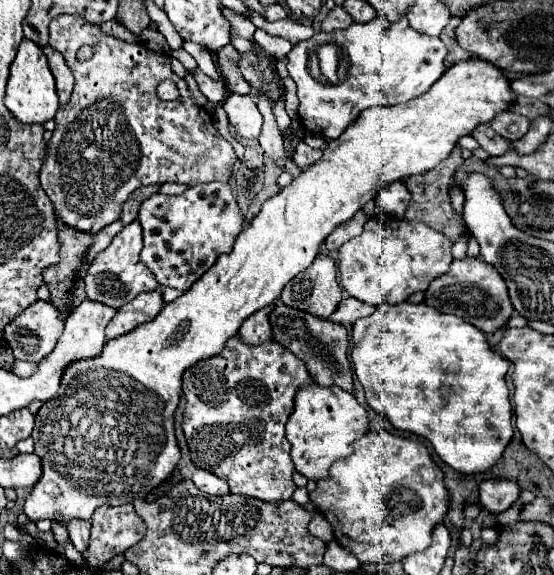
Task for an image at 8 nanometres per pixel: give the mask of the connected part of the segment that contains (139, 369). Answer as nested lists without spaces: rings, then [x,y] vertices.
[[[476,58],[450,66],[442,80],[418,100],[362,112],[340,138],[326,146],[318,164],[306,168],[292,184],[264,202],[258,216],[254,216],[250,226],[236,238],[232,252],[222,254],[190,290],[166,304],[154,322],[150,320],[150,324],[142,324],[126,336],[108,340],[96,360],[76,360],[66,368],[58,396],[46,400],[36,414],[32,440],[36,444],[34,452],[42,460],[44,474],[24,502],[24,514],[32,520],[48,518],[66,526],[74,518],[92,522],[92,514],[104,504],[122,506],[136,498],[146,498],[180,462],[174,412],[180,402],[186,368],[194,366],[198,360],[218,356],[226,346],[226,340],[238,334],[240,324],[254,312],[274,304],[280,298],[282,288],[312,264],[326,236],[346,224],[386,184],[432,170],[452,152],[460,136],[470,134],[478,122],[490,122],[512,102],[514,96],[506,74],[494,64]]]

